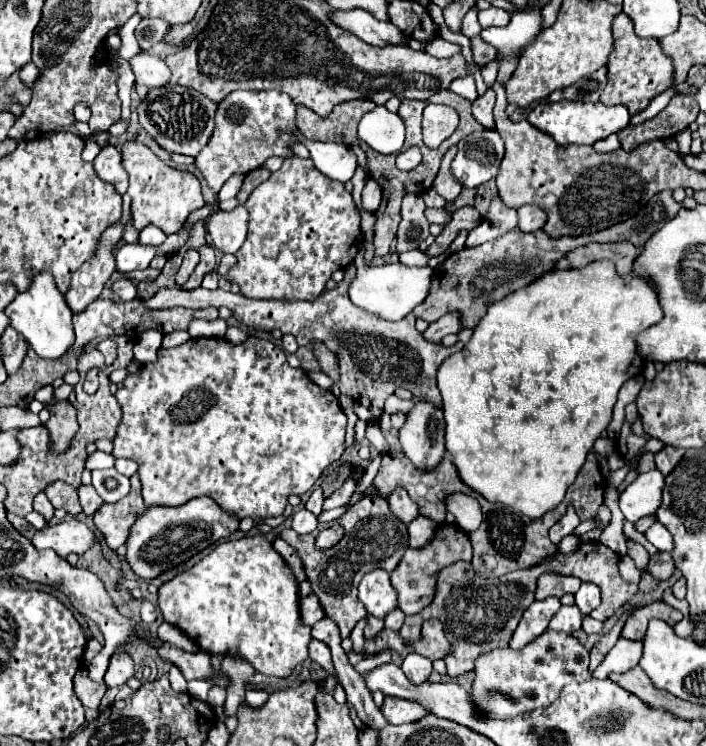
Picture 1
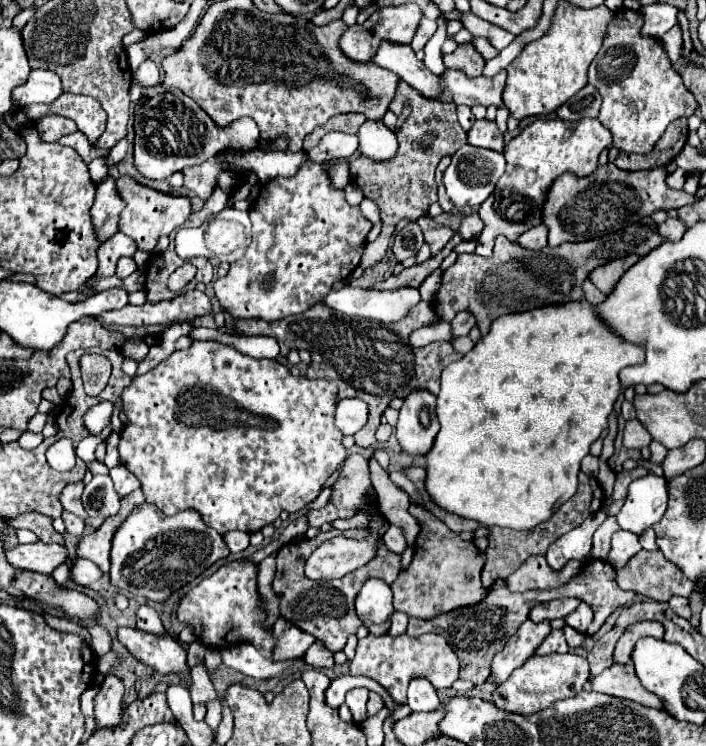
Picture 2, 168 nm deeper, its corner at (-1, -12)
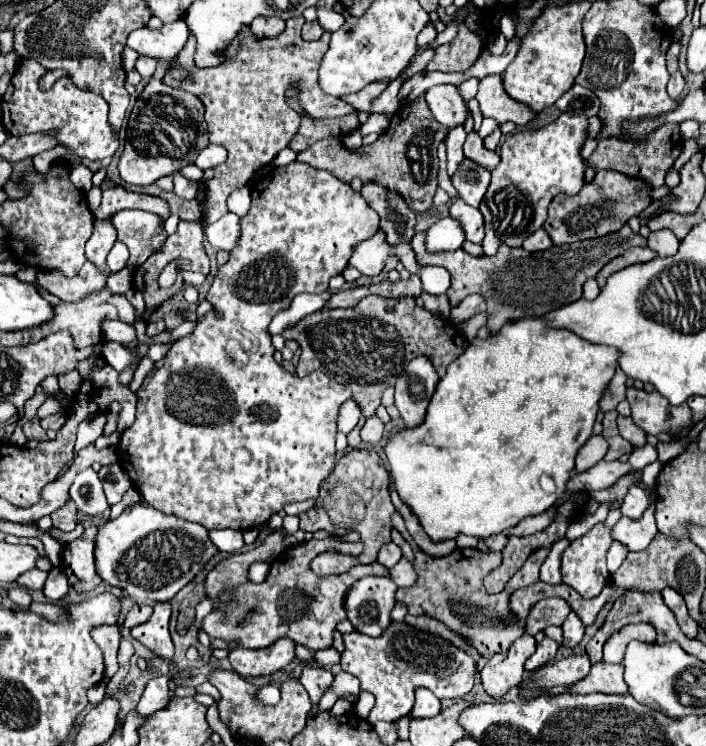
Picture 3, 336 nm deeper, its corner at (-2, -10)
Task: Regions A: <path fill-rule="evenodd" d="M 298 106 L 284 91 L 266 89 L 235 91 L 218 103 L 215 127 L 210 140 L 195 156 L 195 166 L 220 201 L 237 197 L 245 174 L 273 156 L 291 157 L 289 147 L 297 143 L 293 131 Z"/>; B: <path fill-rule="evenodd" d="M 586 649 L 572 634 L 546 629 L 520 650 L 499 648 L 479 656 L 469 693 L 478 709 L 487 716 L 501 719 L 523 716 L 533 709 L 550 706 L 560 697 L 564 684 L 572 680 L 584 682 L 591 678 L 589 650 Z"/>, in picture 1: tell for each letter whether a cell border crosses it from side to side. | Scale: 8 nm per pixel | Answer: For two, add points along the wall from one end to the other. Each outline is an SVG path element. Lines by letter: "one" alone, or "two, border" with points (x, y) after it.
A: two, border (244, 174), (234, 173), (221, 186), (217, 194)
B: one

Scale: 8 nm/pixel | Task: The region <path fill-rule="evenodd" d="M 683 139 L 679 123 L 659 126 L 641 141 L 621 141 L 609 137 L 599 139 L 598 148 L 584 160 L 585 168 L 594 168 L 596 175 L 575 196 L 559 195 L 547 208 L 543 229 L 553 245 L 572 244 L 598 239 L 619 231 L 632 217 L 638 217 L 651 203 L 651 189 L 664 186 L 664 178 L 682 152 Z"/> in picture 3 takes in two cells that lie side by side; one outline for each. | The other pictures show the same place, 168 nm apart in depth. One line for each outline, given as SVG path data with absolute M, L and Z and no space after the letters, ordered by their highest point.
M669 123L659 126L657 130L641 141L621 141L617 138L609 137L599 139L598 148L592 152L589 158L584 160L585 168L594 170L612 170L625 174L626 177L640 179L647 184L650 189L664 186L664 178L674 166L674 161L682 152L683 139L679 129L679 123Z
M609 169L599 170L594 179L586 183L575 196L559 195L553 198L547 208L543 229L556 246L598 239L619 231L630 218L644 212L650 206L650 194L650 187L640 179L626 177Z

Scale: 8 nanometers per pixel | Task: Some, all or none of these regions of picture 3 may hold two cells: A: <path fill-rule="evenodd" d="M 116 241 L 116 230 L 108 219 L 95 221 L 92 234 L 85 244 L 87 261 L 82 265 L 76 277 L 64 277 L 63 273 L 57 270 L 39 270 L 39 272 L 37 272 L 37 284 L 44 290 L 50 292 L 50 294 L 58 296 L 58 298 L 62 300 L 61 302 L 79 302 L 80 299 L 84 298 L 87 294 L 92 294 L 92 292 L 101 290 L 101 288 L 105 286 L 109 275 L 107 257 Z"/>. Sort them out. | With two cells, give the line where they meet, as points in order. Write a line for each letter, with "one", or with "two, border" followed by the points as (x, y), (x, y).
A: two, border (87, 261), (89, 260), (101, 272), (108, 272)

